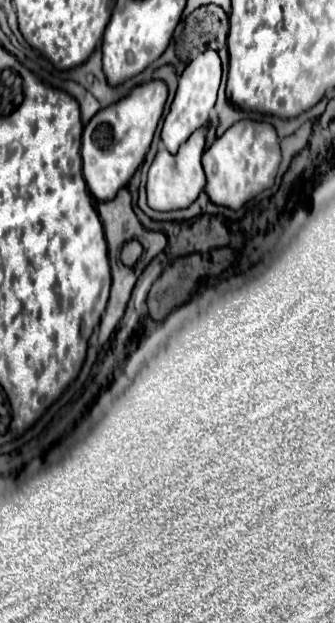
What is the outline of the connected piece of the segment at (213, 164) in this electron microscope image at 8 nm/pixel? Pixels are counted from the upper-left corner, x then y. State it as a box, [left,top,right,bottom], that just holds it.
[202,121,280,211]

